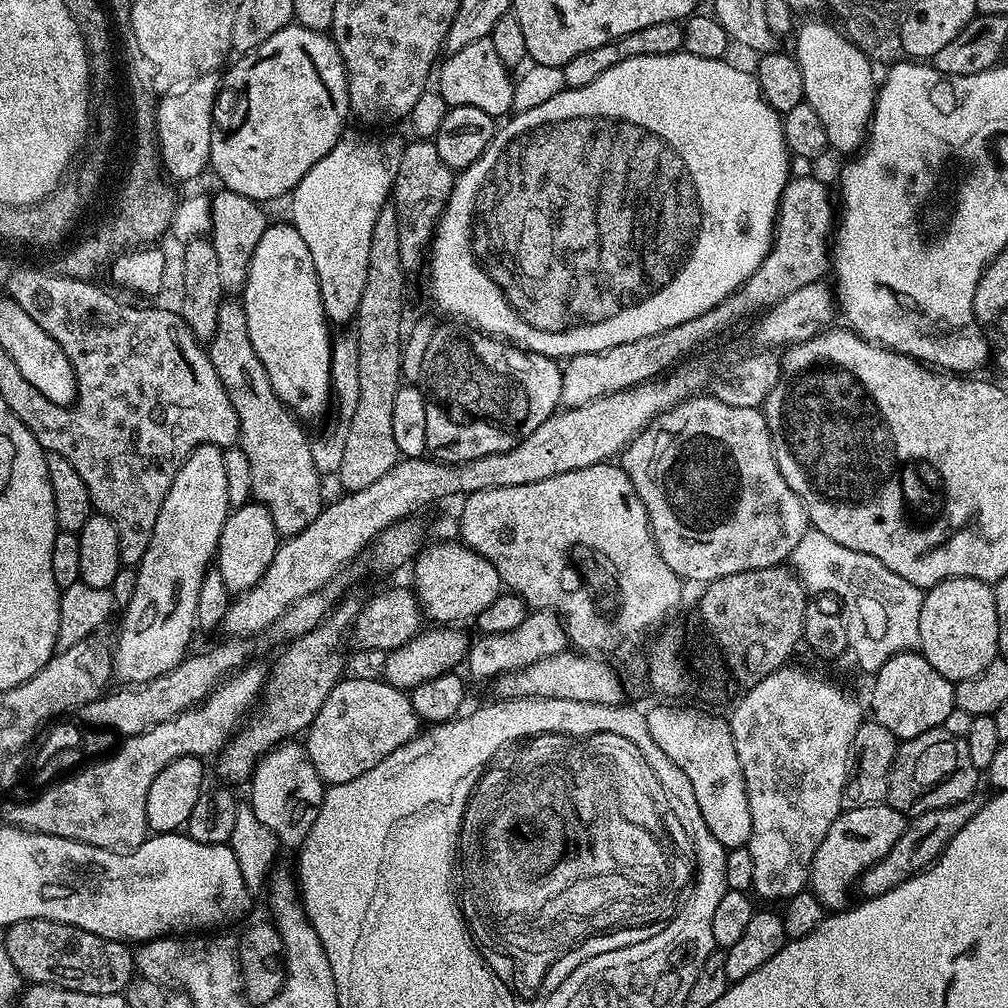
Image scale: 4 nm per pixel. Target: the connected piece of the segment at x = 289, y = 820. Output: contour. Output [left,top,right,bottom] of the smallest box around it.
[250,742,326,846]

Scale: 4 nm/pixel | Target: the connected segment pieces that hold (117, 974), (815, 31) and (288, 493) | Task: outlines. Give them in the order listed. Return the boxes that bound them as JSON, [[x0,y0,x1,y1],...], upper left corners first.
[[2,920,134,994],[794,20,878,153],[206,298,322,537]]

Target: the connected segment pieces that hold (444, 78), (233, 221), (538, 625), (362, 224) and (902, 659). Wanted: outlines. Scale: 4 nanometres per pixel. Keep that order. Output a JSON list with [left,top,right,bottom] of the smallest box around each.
[[438,38,513,118],[210,187,270,294],[466,610,569,681],[290,131,401,325],[871,651,954,741]]

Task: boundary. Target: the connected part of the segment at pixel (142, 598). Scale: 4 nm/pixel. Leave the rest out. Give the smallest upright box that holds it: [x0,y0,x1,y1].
[112,444,230,685]

